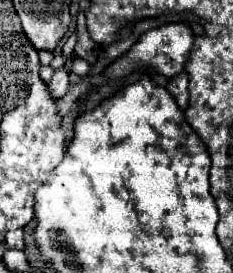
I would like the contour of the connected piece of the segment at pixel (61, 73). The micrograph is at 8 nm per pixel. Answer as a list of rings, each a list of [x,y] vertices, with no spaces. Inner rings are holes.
[[[61,67],[53,73],[53,79],[51,79],[47,89],[49,89],[53,99],[61,99],[65,95],[61,91],[67,91],[67,87],[69,87],[69,71],[67,71],[67,67]]]

